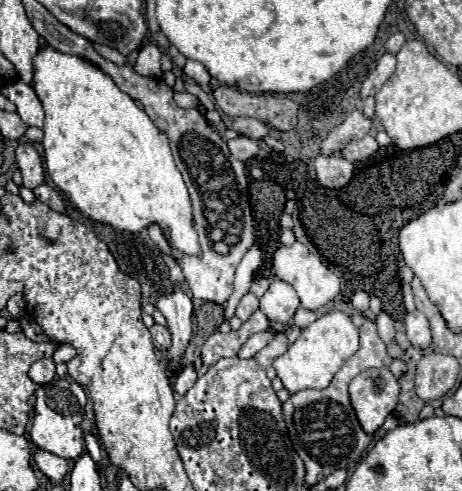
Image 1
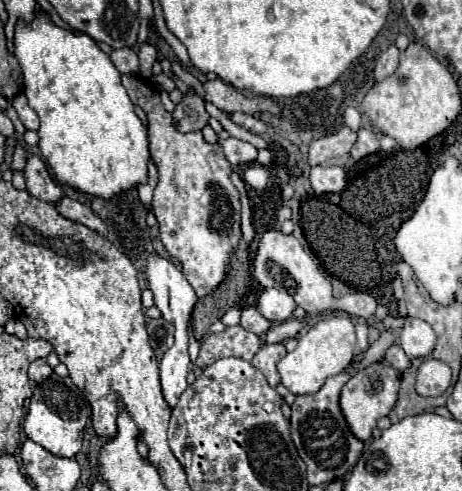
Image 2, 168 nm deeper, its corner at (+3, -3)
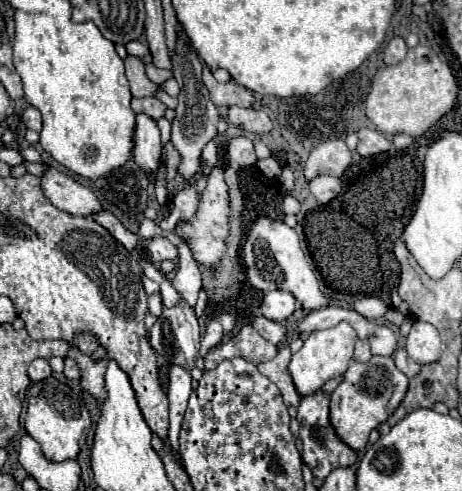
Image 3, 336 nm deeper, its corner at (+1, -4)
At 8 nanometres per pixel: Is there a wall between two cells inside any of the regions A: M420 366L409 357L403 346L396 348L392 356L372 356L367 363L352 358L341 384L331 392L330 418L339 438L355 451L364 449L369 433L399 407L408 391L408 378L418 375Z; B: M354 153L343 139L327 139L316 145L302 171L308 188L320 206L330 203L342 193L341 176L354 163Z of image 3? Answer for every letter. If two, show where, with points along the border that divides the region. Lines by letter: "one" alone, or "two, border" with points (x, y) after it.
A: two, border (392, 356), (394, 364), (407, 378)
B: two, border (340, 178), (331, 174), (318, 174), (308, 182)

